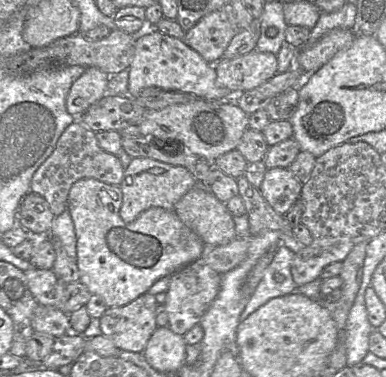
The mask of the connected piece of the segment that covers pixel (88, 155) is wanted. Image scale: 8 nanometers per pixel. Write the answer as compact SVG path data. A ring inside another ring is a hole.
M76 119L64 130L52 154L33 174L30 191L42 196L48 202L56 217L67 209L69 190L76 181L93 178L107 184L119 186L124 177L124 171L125 169L119 157L104 151L99 146L96 132Z

